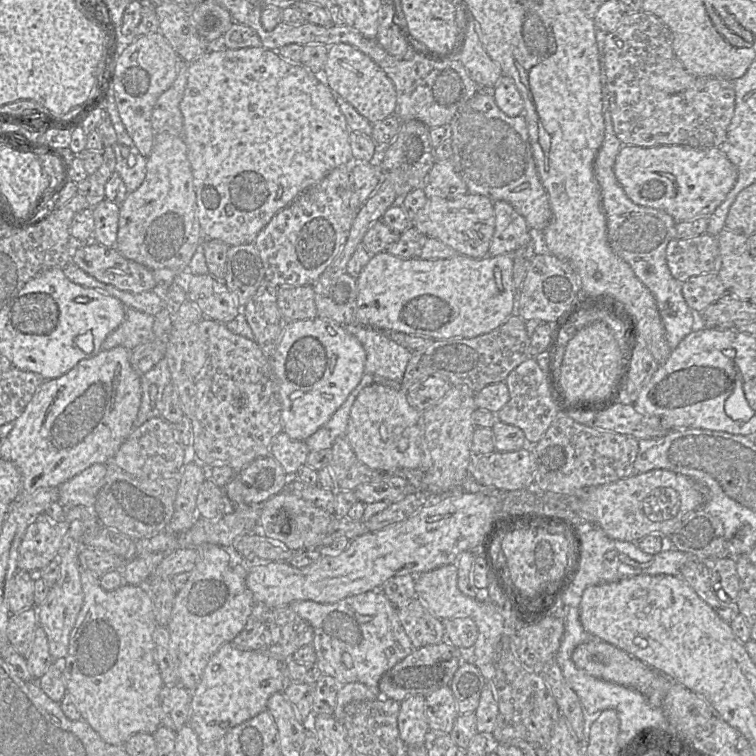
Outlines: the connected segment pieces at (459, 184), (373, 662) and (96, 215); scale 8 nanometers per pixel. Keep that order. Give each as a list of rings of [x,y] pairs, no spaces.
[[[451,160],[436,161],[427,175],[423,190],[428,198],[440,197],[454,200],[467,194],[468,187],[455,171]]]
[[[380,590],[327,604],[311,600],[295,601],[288,607],[311,624],[315,632],[311,643],[316,652],[315,663],[341,686],[362,683],[377,688],[381,677],[415,649],[395,606]]]
[[[103,200],[92,208],[94,231],[92,241],[114,247],[117,240],[120,205]]]

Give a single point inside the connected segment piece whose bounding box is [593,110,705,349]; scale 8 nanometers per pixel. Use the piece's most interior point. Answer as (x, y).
(639, 235)

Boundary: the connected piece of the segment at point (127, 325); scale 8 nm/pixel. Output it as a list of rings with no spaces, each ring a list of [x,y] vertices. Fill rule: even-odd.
[[[127,308],[121,325],[102,343],[102,350],[125,347],[129,351],[155,339],[153,333],[154,315]]]

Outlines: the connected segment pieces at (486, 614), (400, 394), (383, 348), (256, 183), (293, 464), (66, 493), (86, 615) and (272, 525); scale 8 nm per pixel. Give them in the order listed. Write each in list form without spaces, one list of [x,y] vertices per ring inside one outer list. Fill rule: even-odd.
[[[455,564],[441,566],[432,571],[415,575],[417,597],[423,601],[430,612],[442,619],[469,617],[478,627],[478,638],[475,645],[466,653],[466,661],[473,661],[483,676],[490,681],[495,675],[494,654],[501,637],[506,634],[506,621],[492,602],[483,602],[464,594],[457,584],[458,571]]]
[[[372,383],[358,394],[350,411],[346,438],[357,458],[371,469],[386,473],[397,468],[420,468],[422,465],[422,428],[420,412],[414,408],[406,392],[383,383]]]
[[[343,325],[350,333],[355,335],[366,351],[365,370],[371,374],[379,375],[386,380],[401,383],[412,351],[396,343],[383,331],[364,327],[362,325]]]
[[[243,48],[213,50],[199,60],[189,63],[187,85],[180,104],[183,116],[183,139],[193,173],[197,211],[204,238],[220,240],[232,245],[253,244],[258,233],[271,219],[302,191],[321,181],[333,169],[355,160],[352,154],[346,119],[337,105],[333,92],[324,82],[322,75],[316,75],[300,62],[291,62],[281,57],[277,51],[264,48]]]
[[[285,432],[276,435],[271,443],[270,455],[284,468],[289,476],[305,465],[311,450],[304,441],[292,439]]]
[[[97,463],[59,486],[59,502],[65,508],[94,507],[105,483],[108,463]]]
[[[81,571],[84,601],[70,634],[64,677],[67,694],[74,699],[87,722],[108,744],[124,745],[134,734],[153,734],[161,724],[160,693],[164,681],[155,659],[154,633],[157,627],[154,604],[145,585],[123,584],[115,590],[105,590],[94,573]]]
[[[284,489],[259,505],[258,524],[252,533],[278,541],[291,550],[307,550],[317,546],[333,519],[326,510]]]

